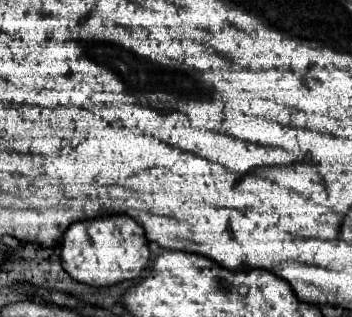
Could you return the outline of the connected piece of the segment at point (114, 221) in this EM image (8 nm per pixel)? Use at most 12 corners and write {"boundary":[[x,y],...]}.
{"boundary":[[126,215],[78,221],[62,267],[92,287],[138,279],[150,263]]}

